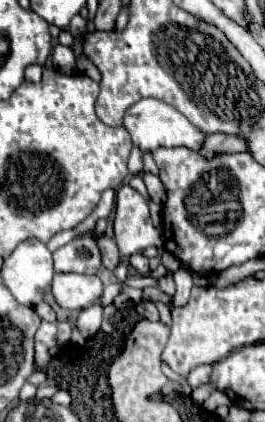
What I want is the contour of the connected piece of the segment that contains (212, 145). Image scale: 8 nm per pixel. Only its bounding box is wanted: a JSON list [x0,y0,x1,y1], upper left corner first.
[199,134,249,156]

